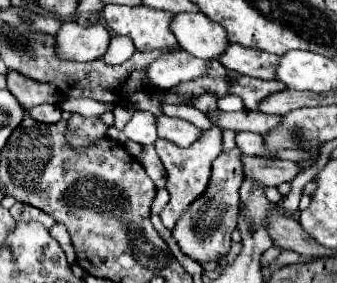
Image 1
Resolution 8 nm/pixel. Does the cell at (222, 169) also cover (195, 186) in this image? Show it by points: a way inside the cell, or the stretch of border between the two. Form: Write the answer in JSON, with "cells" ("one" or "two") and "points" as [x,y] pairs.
{"cells":"two","points":[[172,231],[177,225],[179,218],[186,212],[186,209],[206,192],[211,179],[212,163],[224,151]]}

